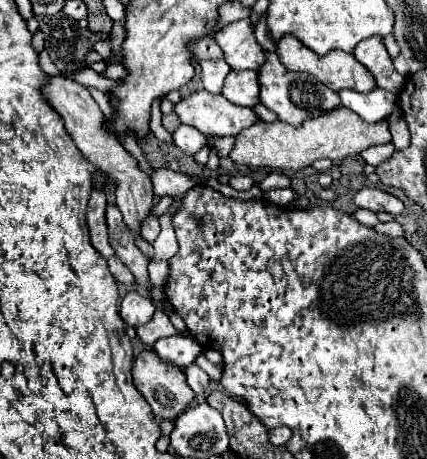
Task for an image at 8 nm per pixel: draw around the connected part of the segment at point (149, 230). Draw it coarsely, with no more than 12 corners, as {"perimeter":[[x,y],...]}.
{"perimeter":[[149,213],[143,219],[141,233],[153,243],[159,235],[159,217]]}

